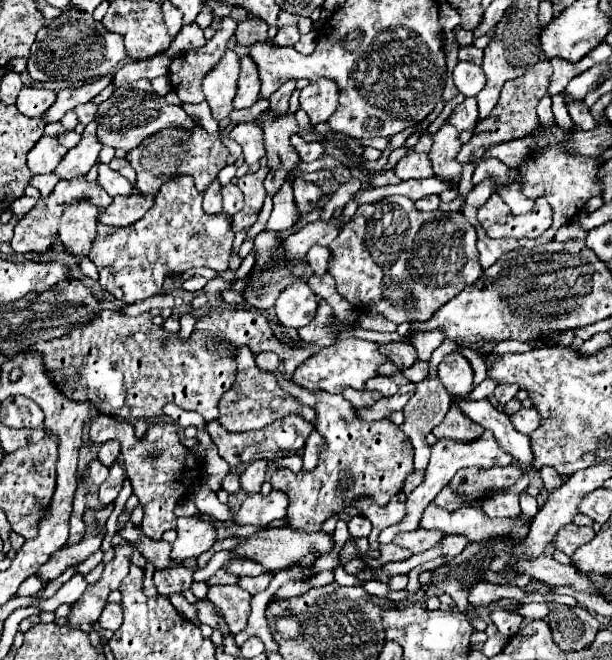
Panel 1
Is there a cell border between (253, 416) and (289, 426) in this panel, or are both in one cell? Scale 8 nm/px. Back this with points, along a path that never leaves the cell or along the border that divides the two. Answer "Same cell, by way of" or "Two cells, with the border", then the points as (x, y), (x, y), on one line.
Two cells, with the border (217, 420), (229, 432), (248, 432), (263, 429), (266, 425), (281, 420), (282, 417), (288, 416), (290, 413), (301, 414)

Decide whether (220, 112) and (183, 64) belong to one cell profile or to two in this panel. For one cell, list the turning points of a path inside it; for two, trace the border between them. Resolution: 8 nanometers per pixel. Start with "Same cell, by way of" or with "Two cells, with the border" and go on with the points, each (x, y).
Two cells, with the border (205, 100), (202, 81), (228, 48)

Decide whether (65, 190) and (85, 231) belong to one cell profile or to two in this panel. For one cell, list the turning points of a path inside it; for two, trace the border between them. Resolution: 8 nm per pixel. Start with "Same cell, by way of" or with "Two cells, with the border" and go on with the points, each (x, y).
Two cells, with the border (57, 236), (60, 217), (68, 205), (87, 199), (92, 200), (99, 210)

